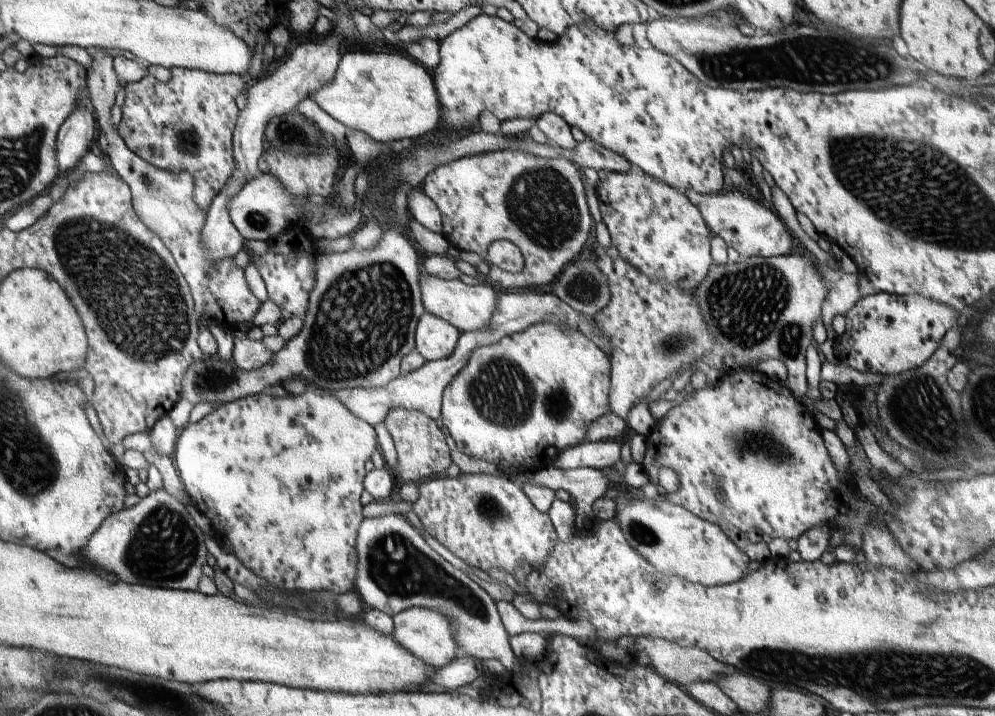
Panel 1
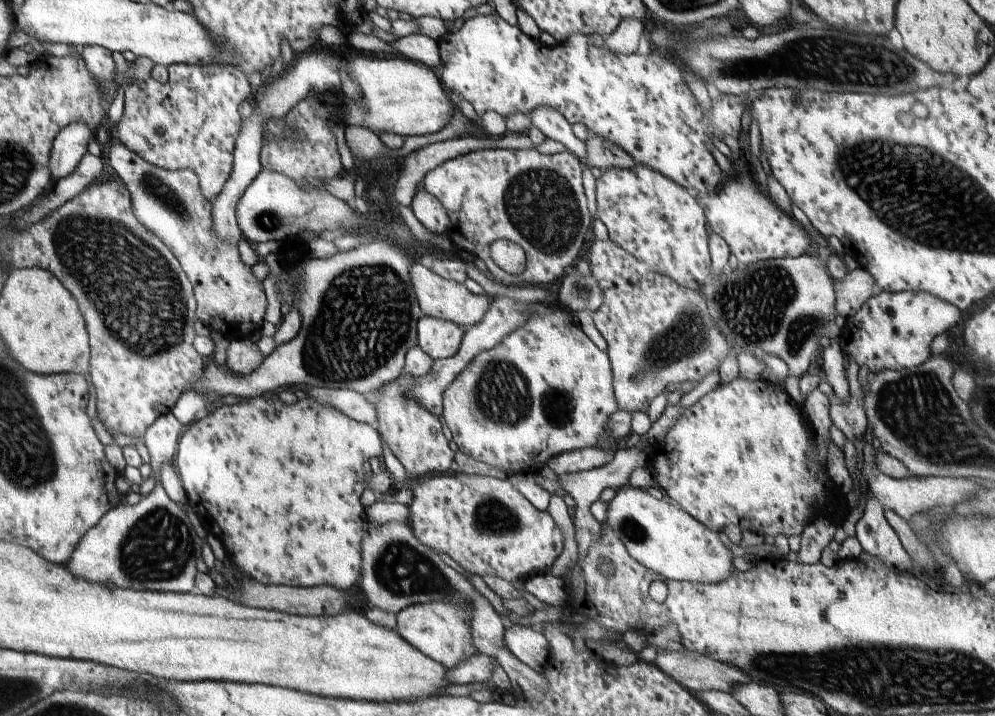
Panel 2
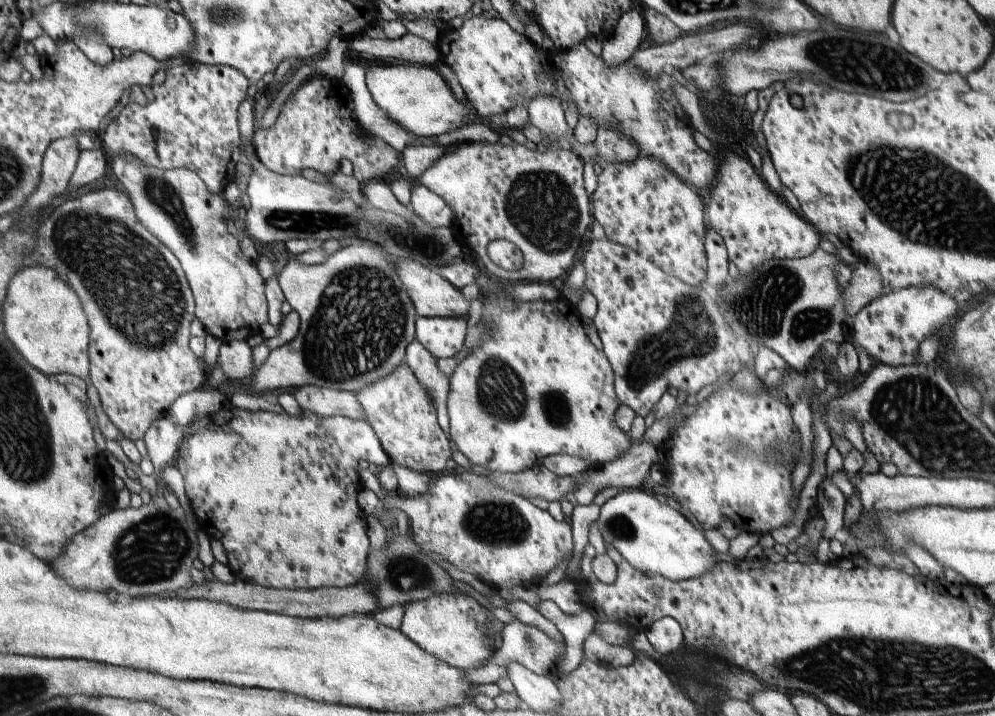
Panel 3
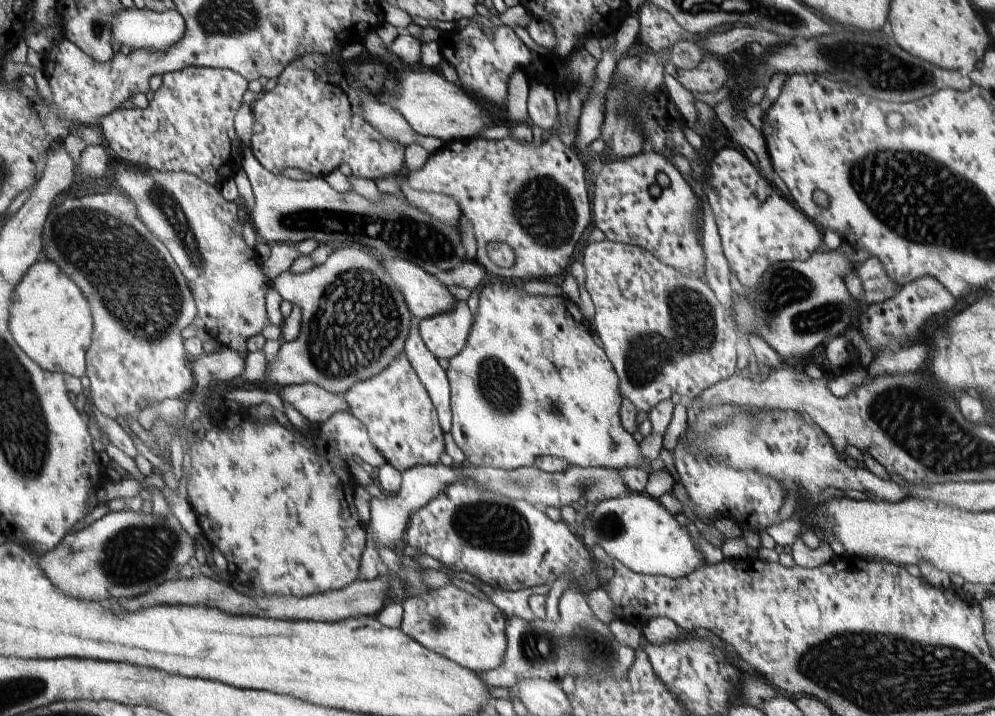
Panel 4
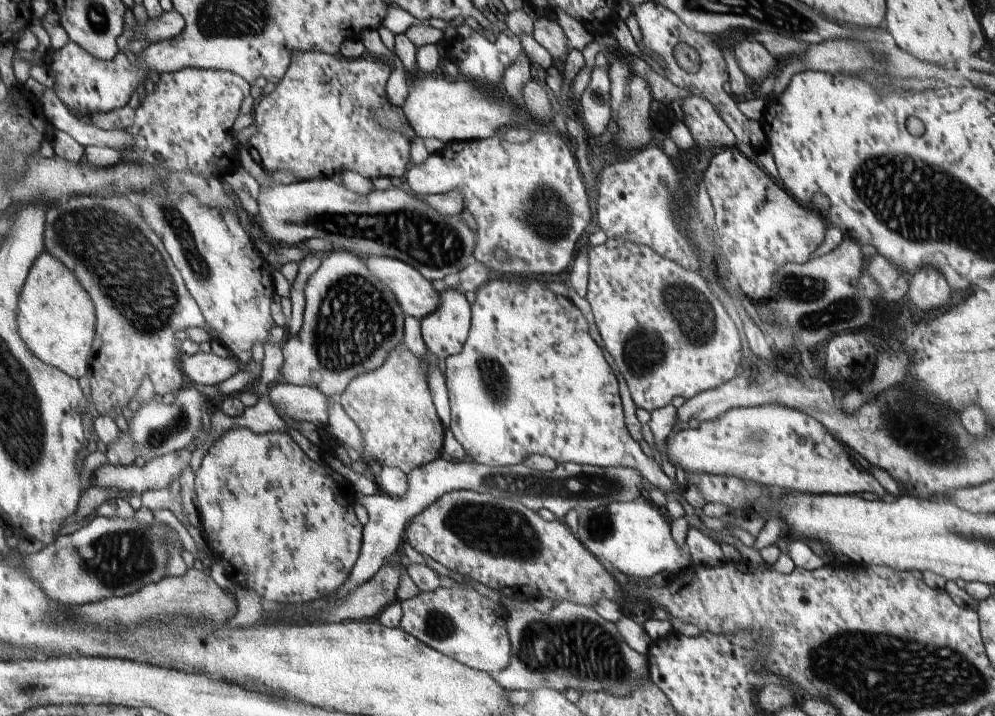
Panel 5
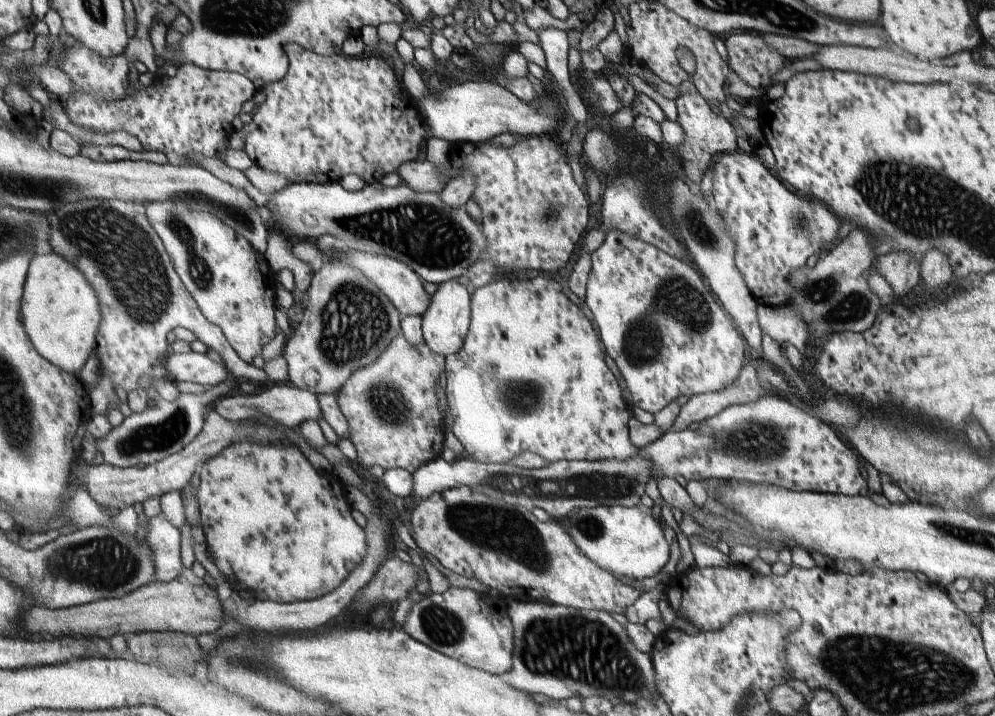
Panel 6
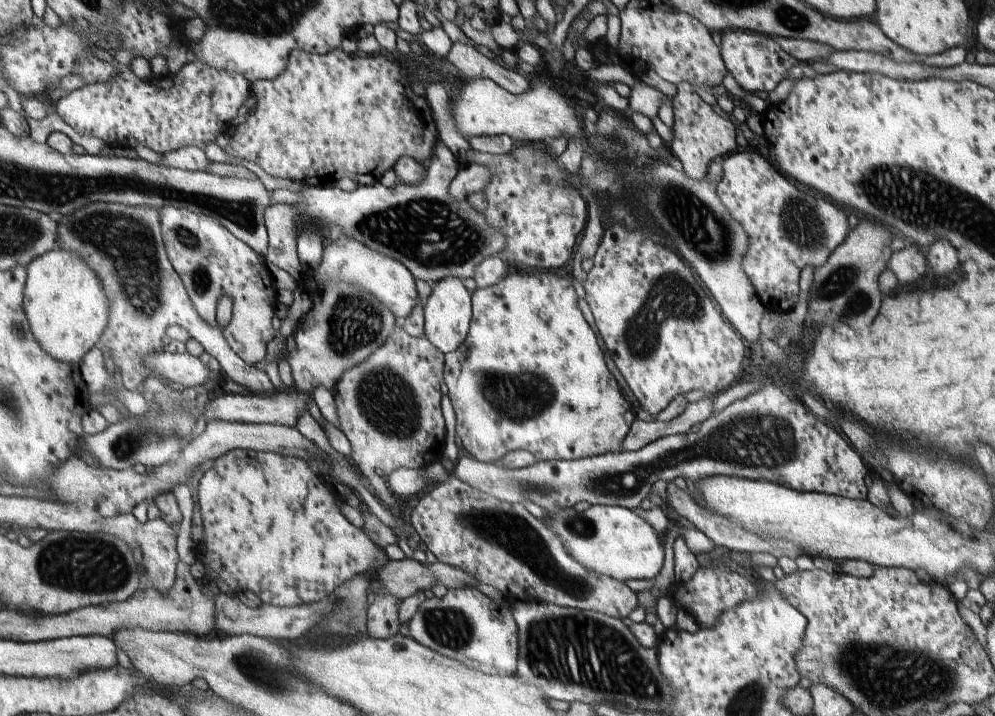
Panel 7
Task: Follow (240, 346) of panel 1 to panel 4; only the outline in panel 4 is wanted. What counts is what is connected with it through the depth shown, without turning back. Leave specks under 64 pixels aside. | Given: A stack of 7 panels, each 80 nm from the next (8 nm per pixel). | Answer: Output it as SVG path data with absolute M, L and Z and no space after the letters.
M223 347L223 352L202 353L194 359L192 372L196 387L203 389L210 382L229 382L244 372L246 355Z

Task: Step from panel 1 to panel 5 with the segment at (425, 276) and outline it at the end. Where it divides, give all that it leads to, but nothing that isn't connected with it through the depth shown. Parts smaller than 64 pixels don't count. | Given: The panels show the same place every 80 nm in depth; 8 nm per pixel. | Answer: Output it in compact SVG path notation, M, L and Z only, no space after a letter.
M362 256L370 272L380 278L398 296L404 312L419 321L433 313L441 303L439 291L413 265L389 256Z

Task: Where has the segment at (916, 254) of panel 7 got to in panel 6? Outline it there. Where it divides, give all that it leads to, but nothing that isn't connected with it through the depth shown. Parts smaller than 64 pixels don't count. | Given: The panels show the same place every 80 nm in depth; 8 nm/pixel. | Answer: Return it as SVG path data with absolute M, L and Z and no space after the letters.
M892 251L878 258L876 272L903 298L921 280L920 258L908 251Z

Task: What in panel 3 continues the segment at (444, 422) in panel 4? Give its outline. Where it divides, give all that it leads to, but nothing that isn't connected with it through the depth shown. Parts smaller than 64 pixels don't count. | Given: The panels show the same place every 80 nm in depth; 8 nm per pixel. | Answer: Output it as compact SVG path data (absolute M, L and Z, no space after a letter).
M414 340L406 352L406 364L416 374L423 388L434 398L434 406L438 408L438 422L445 432L449 432L449 418L446 408L448 401L449 378L444 376L437 366L437 359L418 342Z

